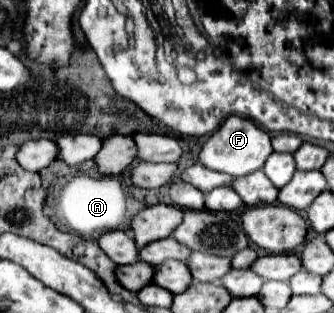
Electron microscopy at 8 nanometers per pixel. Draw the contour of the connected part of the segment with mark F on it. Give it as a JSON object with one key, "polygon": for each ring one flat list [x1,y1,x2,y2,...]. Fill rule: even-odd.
{"polygon":[[229,116,221,124,221,128,217,132,213,132,209,136,209,140,203,144,199,160,209,170,225,172,225,174,231,174,233,178,239,178,239,176,247,176,247,174,263,168,263,164,271,156,271,152,273,152,271,136,265,130,261,130,259,126,255,126,249,118]]}

